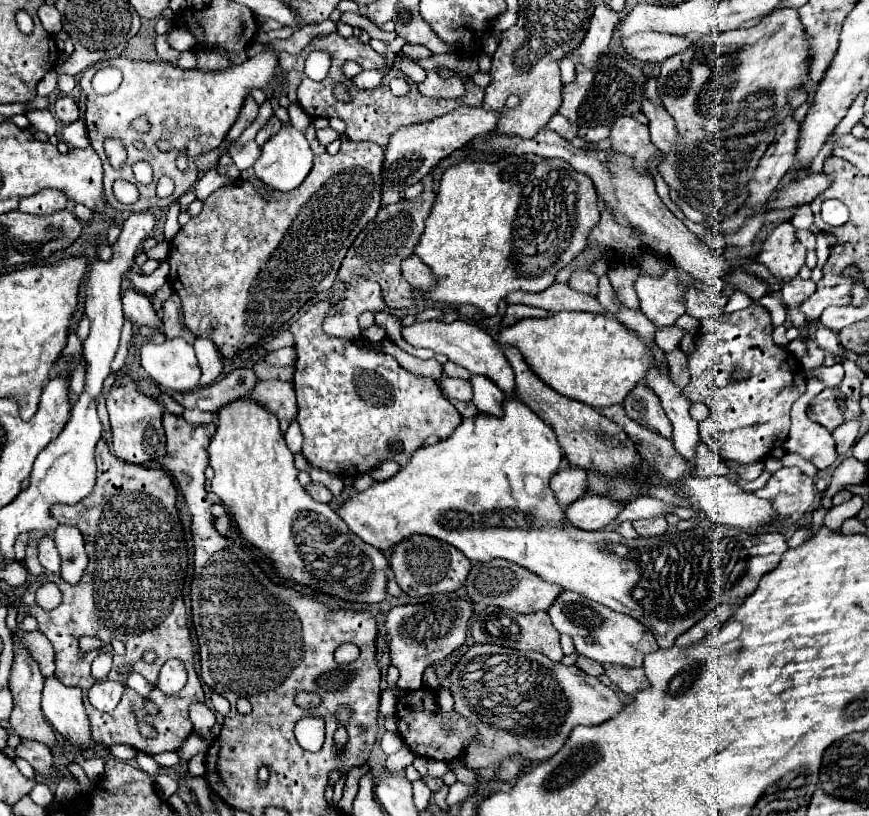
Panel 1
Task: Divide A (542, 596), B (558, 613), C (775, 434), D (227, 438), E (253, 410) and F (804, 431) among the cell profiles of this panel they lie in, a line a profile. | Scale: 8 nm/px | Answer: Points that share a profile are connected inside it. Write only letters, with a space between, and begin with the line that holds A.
A
B
C
D E
F

